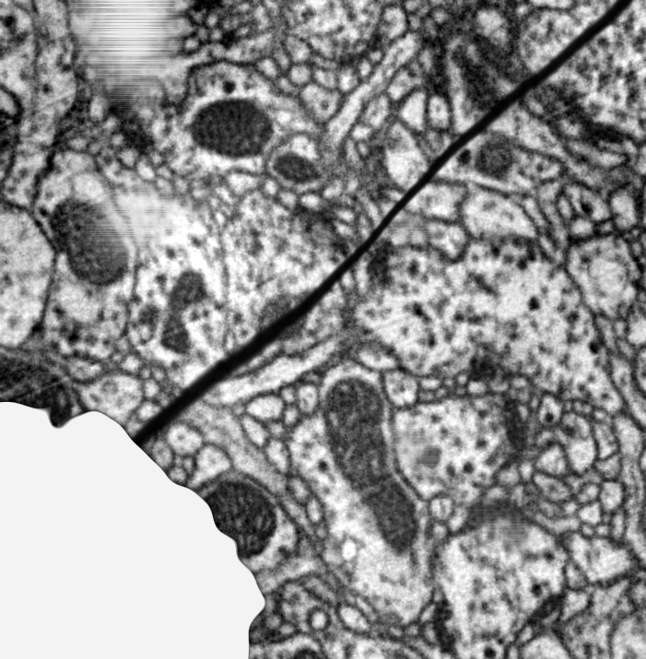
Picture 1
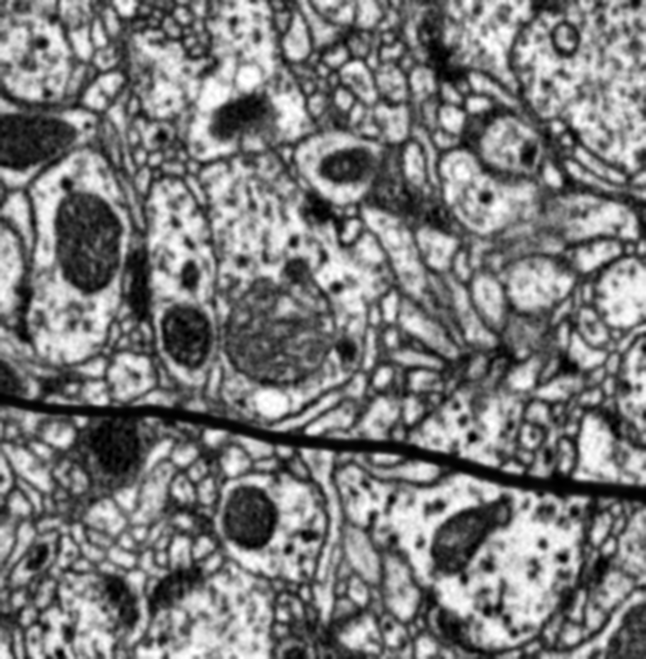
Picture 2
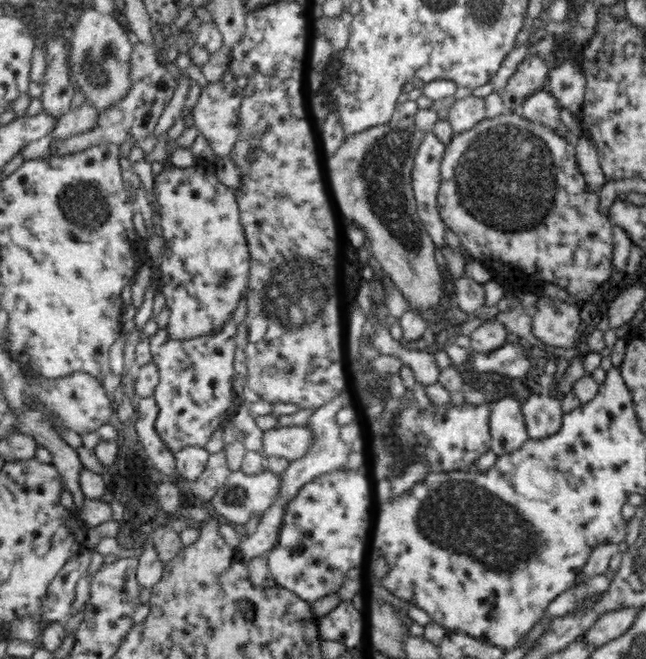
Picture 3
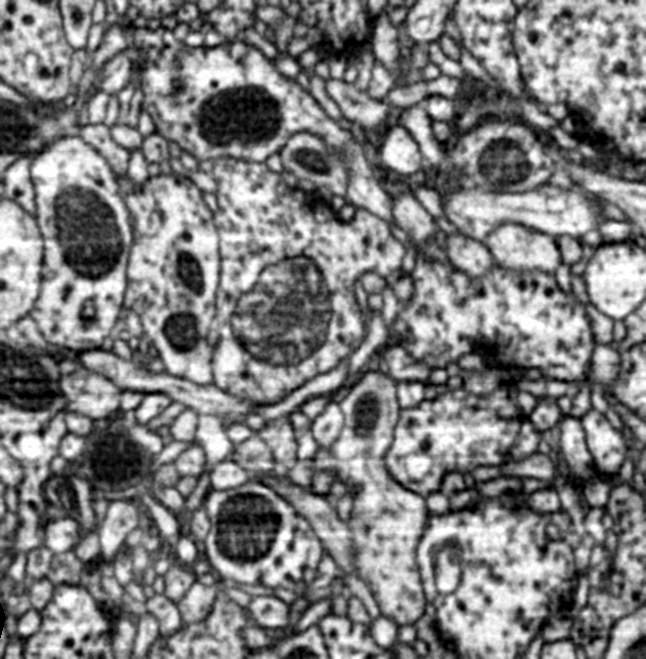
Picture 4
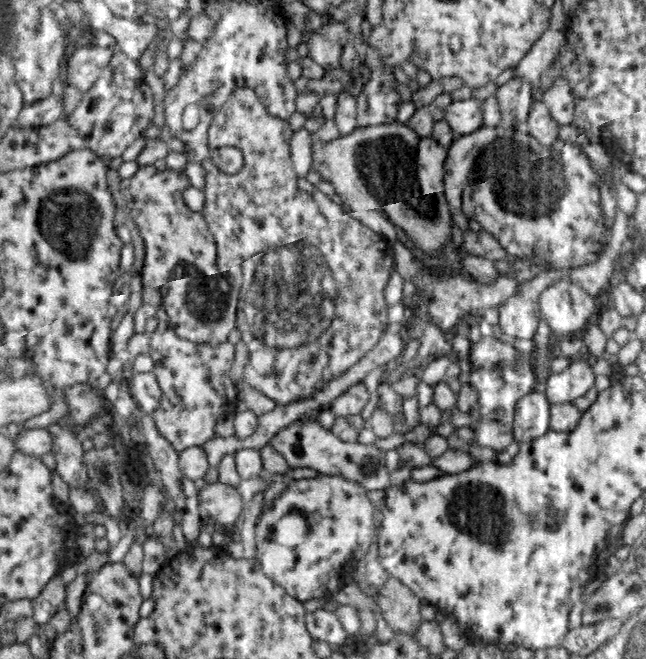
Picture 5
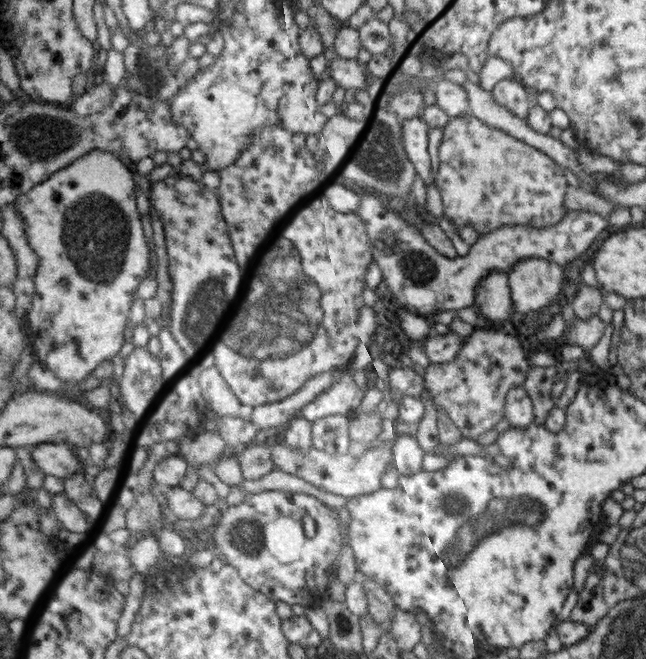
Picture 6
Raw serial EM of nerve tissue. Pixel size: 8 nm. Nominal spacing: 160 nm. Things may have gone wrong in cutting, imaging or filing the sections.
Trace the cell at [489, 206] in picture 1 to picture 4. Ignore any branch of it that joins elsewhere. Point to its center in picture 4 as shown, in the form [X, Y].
[518, 248]

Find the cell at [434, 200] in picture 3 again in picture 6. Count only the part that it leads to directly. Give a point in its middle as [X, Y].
[416, 131]

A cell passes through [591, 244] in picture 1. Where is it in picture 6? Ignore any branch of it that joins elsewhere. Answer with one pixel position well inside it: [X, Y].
[638, 263]

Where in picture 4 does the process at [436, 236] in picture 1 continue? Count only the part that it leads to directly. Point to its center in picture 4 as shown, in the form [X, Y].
[471, 257]

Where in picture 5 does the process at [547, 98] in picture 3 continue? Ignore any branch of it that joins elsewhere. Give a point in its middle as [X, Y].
[539, 124]

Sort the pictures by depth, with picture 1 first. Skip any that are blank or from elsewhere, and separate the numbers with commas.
1, 4, 2, 6, 5, 3

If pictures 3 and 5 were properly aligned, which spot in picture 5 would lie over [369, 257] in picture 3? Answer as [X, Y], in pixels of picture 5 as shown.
[400, 251]

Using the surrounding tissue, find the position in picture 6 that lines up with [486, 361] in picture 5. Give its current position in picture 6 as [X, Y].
[464, 352]

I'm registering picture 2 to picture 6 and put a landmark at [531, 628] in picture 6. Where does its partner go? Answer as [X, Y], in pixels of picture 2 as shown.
[539, 623]

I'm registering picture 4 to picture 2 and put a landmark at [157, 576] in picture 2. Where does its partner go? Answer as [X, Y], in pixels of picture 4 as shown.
[155, 587]

